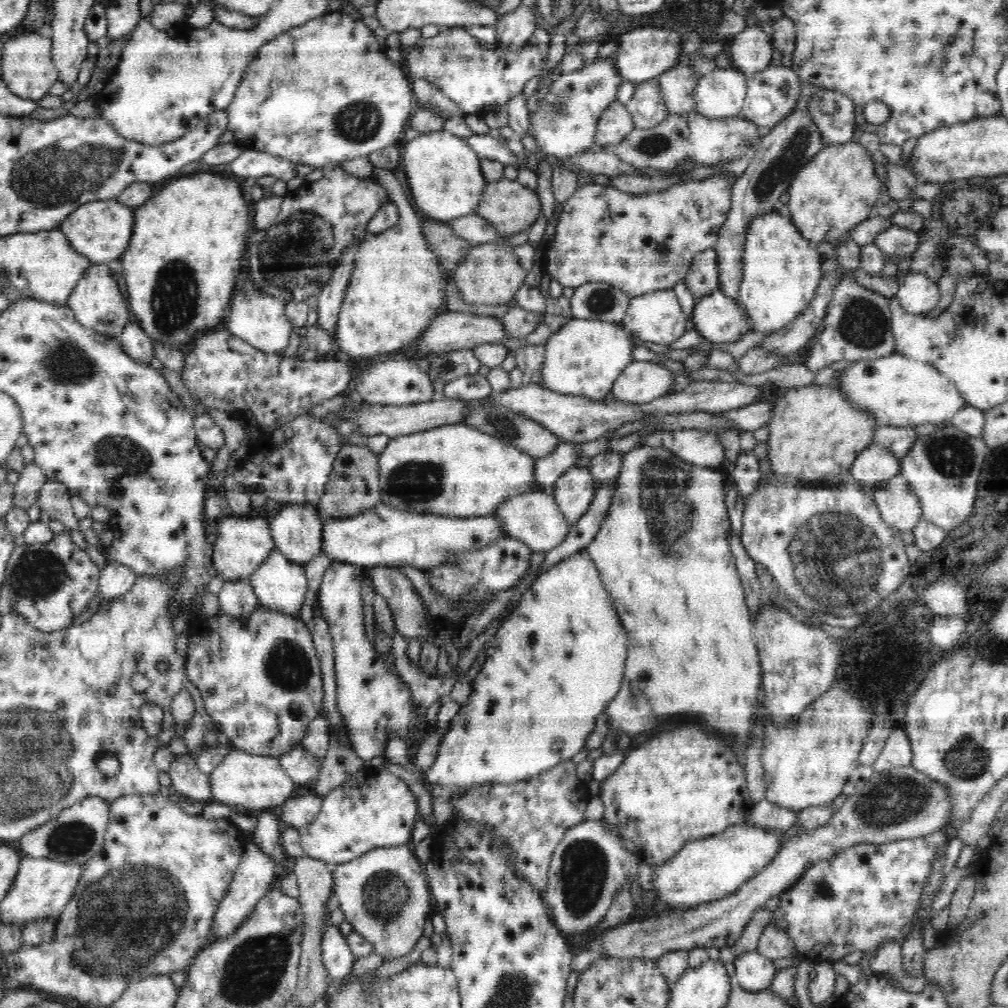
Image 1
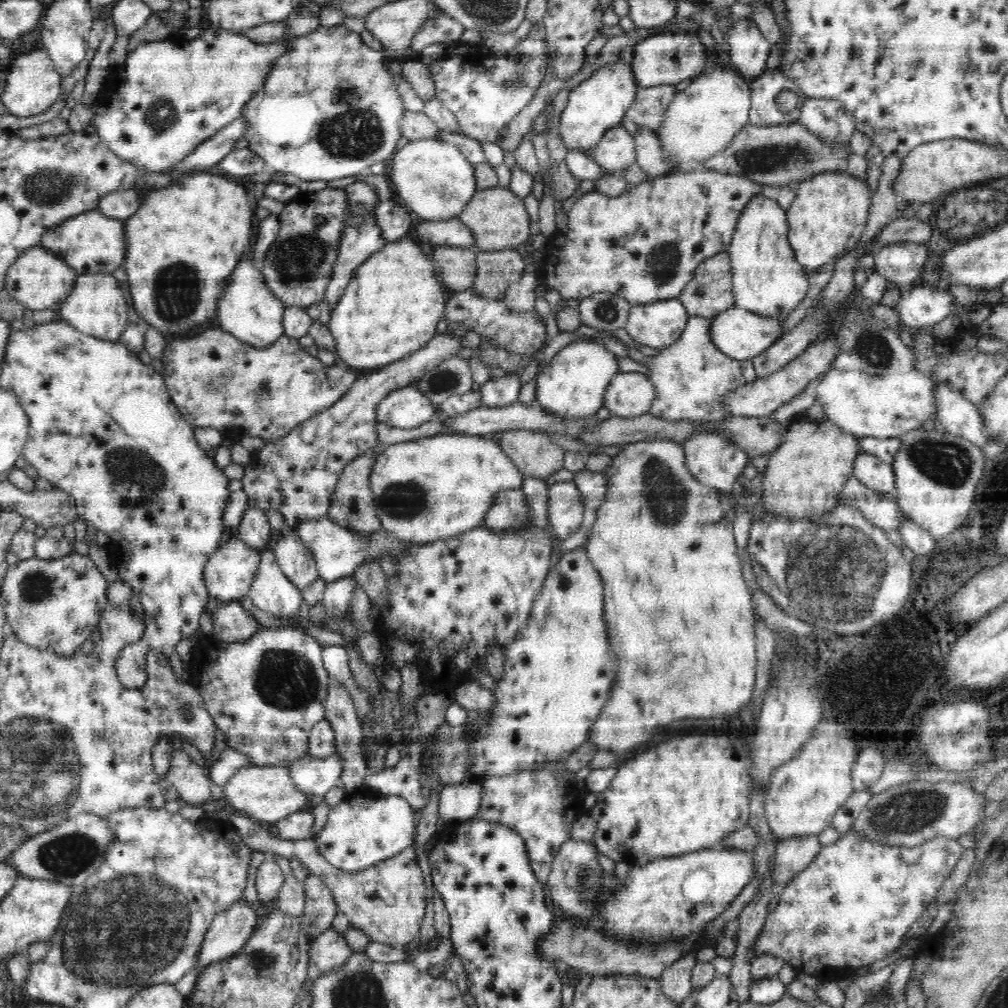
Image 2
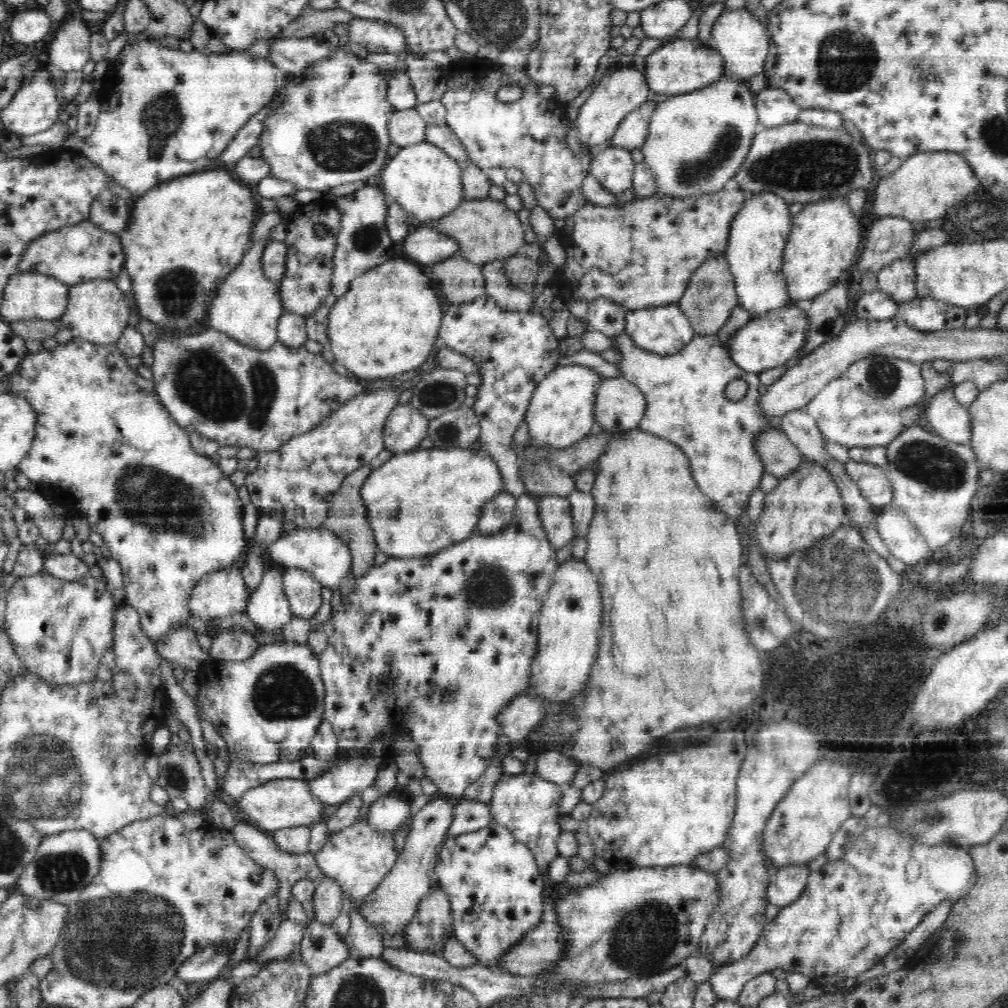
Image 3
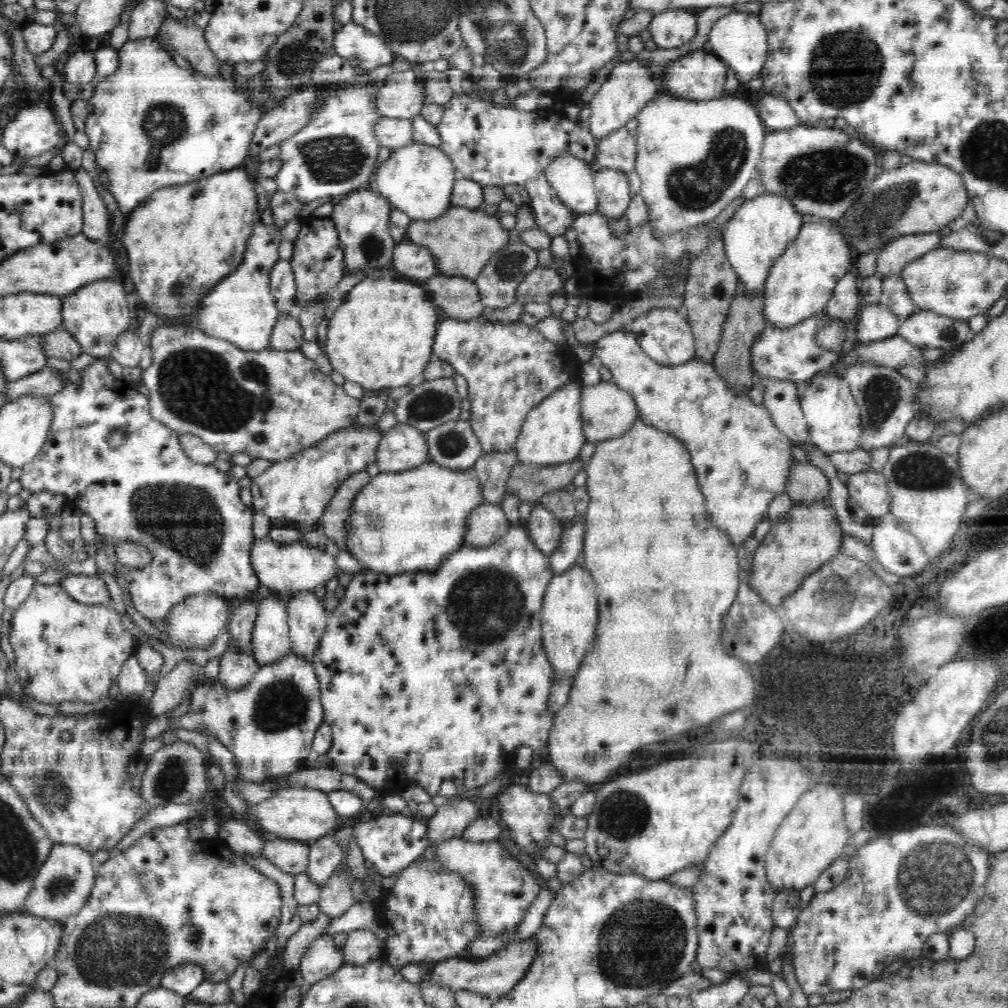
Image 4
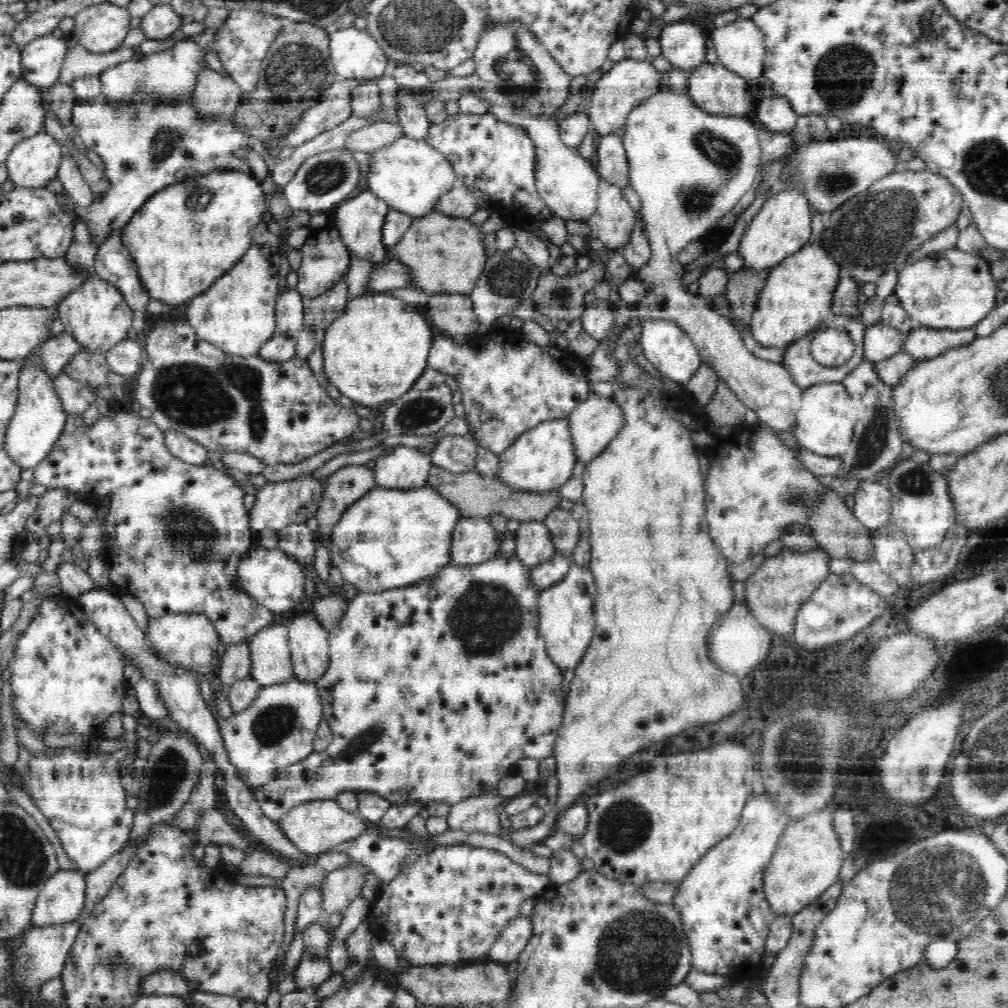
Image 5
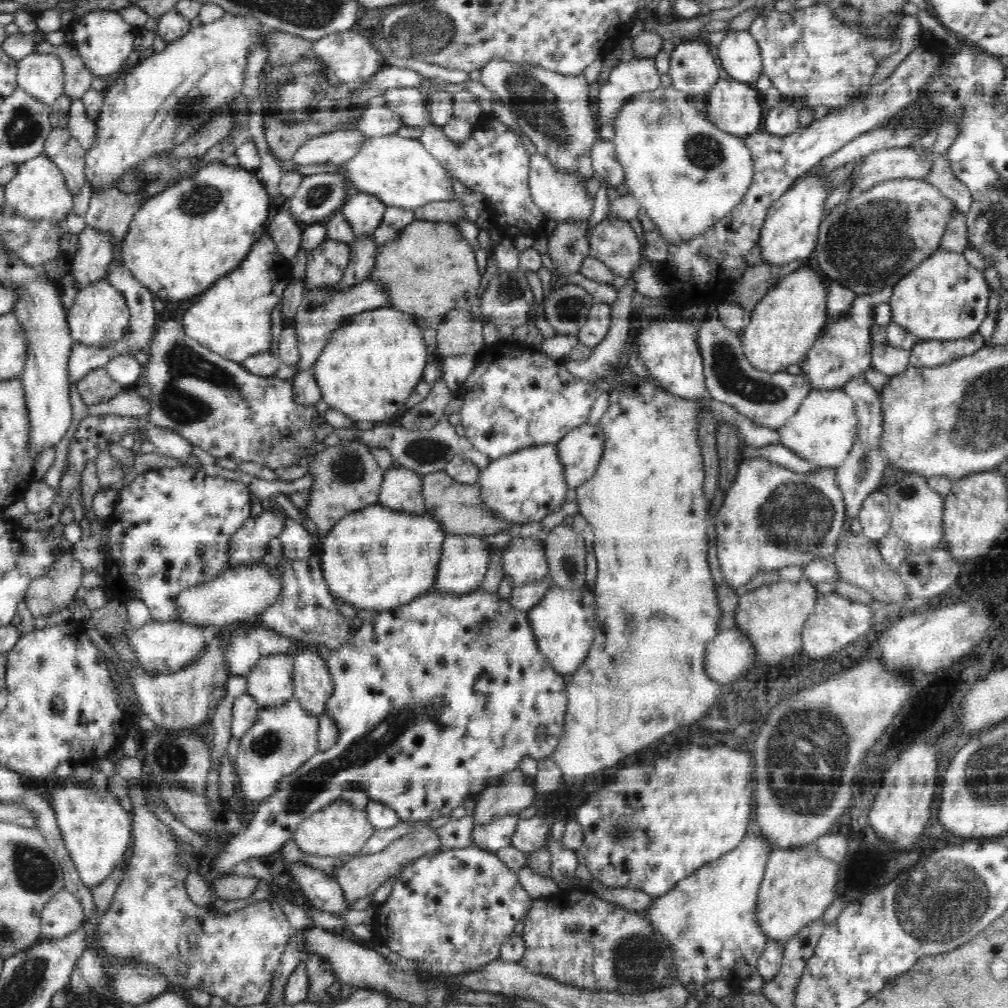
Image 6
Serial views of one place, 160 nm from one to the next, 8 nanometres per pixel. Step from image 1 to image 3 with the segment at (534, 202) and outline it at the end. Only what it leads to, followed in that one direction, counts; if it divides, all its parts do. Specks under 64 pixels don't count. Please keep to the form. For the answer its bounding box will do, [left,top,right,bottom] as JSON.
[418,198,524,265]

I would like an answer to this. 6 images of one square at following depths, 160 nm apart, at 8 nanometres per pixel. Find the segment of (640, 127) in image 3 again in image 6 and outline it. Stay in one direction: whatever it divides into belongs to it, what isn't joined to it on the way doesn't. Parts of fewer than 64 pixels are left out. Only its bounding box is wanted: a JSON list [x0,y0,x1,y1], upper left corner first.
[589,138,625,186]

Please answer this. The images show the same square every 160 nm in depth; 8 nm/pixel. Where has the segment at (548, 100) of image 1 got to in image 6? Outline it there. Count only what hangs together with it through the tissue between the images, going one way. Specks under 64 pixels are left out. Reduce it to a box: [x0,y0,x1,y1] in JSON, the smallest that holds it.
[598,57,661,128]

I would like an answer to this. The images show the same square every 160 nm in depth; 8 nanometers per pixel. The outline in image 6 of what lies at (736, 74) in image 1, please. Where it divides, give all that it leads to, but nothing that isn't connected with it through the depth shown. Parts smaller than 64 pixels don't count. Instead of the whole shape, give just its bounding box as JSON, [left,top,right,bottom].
[611,86,813,429]

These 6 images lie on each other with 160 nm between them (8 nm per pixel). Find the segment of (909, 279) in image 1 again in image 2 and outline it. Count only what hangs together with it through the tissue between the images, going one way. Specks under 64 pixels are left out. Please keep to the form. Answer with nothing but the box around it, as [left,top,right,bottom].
[895,285,955,329]

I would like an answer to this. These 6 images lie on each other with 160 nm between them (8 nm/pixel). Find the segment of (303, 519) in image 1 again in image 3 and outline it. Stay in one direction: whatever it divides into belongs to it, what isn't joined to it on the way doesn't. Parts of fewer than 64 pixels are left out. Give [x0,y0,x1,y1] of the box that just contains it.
[283,569,322,619]

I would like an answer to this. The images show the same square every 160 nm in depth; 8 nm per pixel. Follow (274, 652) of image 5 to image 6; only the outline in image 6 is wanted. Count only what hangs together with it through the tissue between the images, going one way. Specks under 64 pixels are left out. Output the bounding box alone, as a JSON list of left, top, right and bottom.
[247,653,294,708]

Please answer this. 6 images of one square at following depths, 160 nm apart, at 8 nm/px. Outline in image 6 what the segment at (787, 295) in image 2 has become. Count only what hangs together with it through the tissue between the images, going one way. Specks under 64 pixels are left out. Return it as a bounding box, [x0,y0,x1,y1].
[757,172,831,265]

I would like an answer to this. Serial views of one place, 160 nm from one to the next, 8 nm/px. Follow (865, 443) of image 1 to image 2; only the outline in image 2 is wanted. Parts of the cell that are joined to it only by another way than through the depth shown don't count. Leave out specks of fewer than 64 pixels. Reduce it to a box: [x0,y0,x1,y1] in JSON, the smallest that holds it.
[762,415,861,521]

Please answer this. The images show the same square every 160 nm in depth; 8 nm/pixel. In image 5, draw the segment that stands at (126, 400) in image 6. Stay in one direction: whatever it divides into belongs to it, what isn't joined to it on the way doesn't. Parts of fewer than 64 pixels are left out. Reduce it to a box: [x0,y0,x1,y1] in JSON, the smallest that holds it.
[55,374,95,415]

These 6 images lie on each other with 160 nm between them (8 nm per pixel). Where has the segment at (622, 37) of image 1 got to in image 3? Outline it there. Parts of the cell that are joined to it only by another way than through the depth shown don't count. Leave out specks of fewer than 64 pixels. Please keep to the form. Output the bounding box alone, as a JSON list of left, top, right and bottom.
[643,39,729,95]

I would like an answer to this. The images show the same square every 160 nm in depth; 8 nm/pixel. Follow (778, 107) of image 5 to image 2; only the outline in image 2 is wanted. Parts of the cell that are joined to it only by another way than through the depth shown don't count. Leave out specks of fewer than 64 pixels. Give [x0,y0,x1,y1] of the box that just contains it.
[749,69,804,126]

